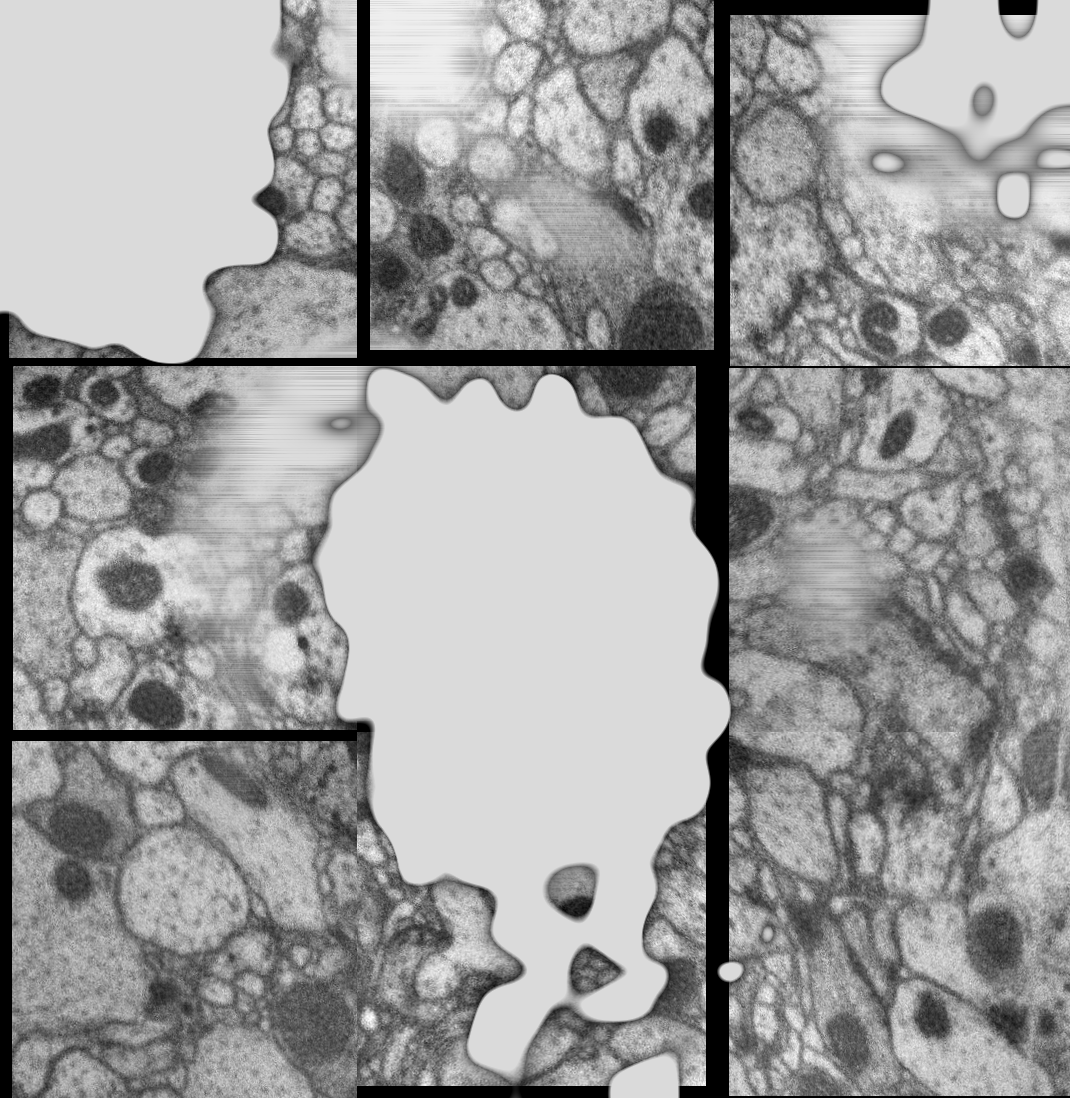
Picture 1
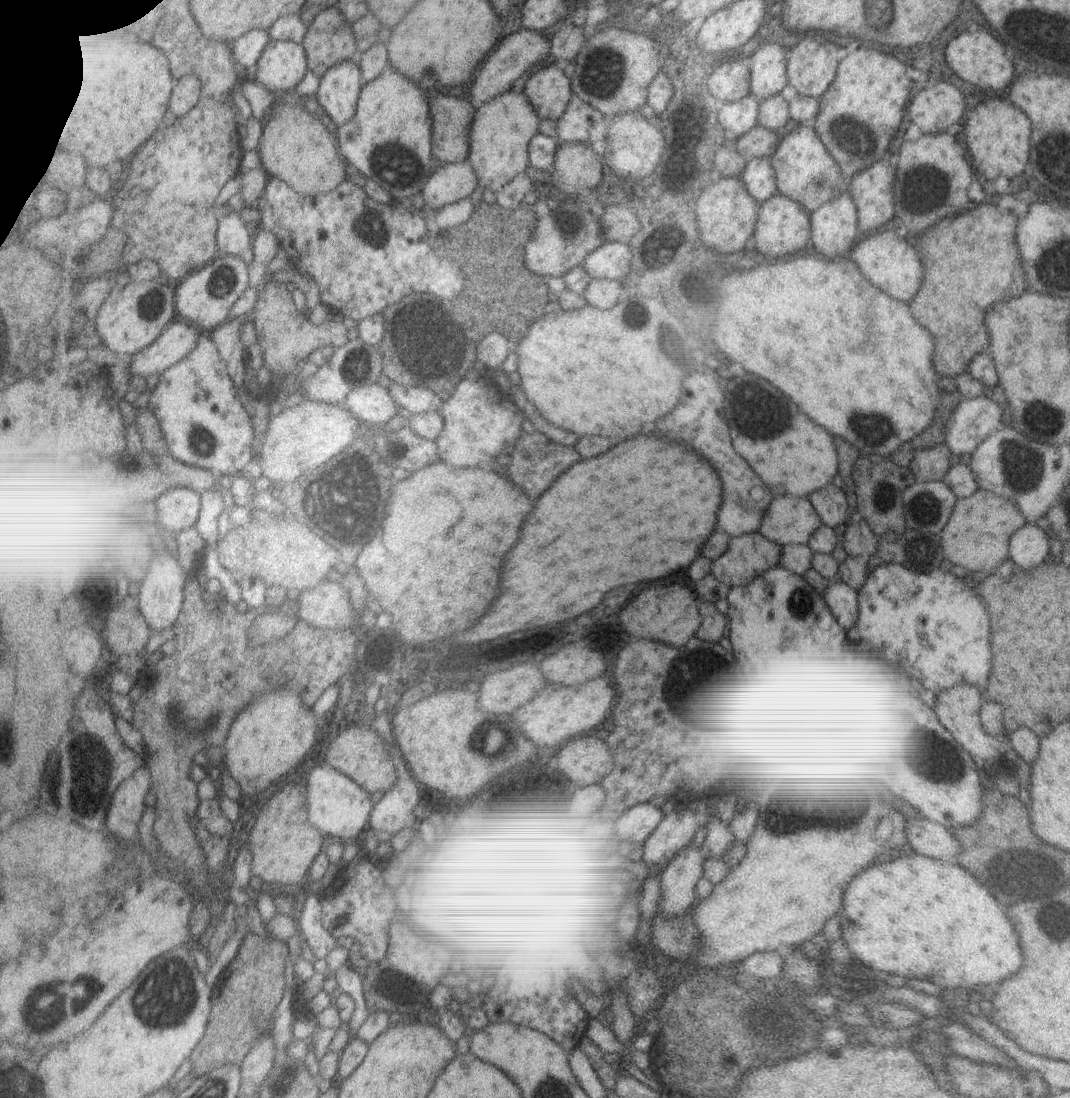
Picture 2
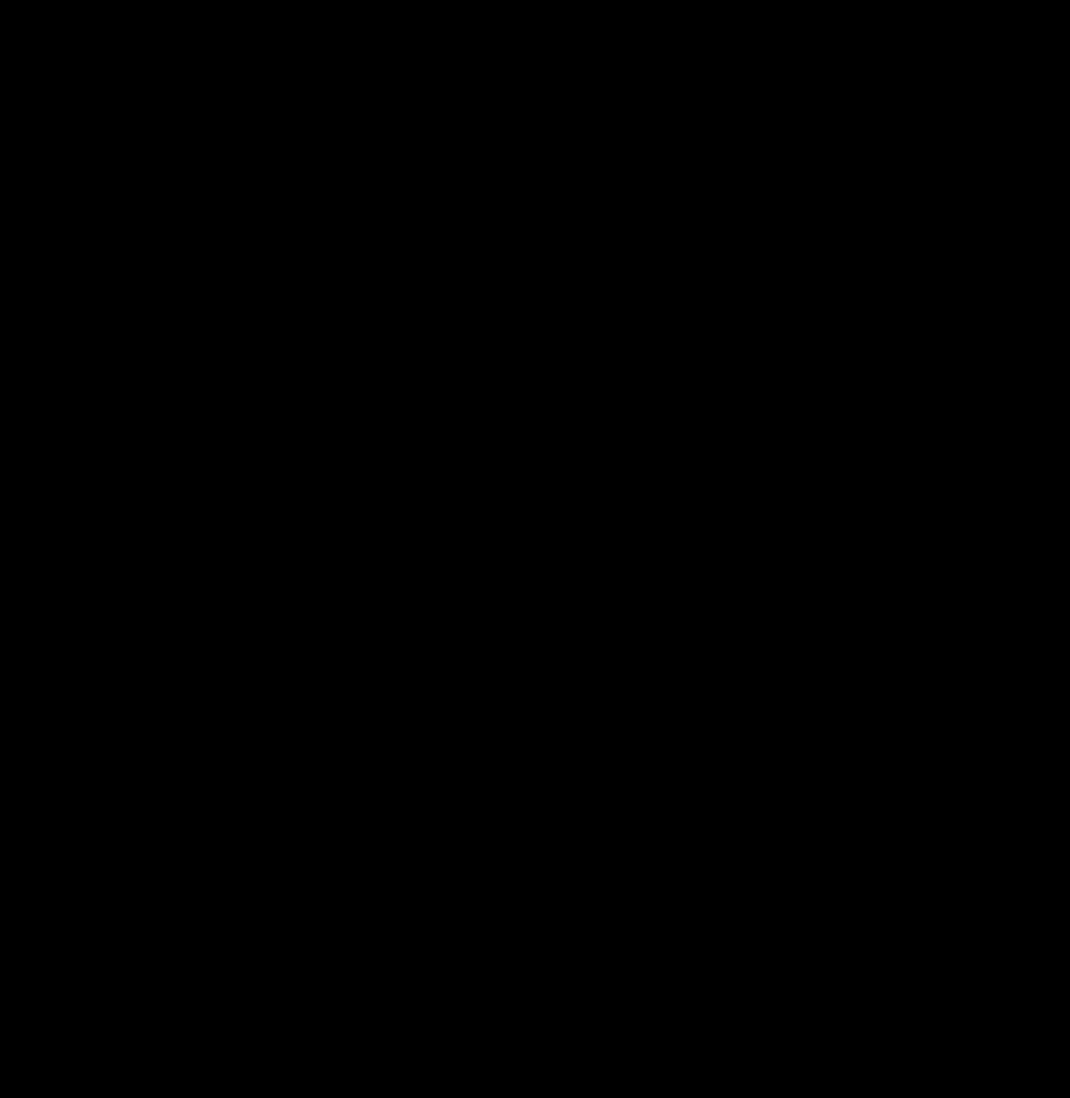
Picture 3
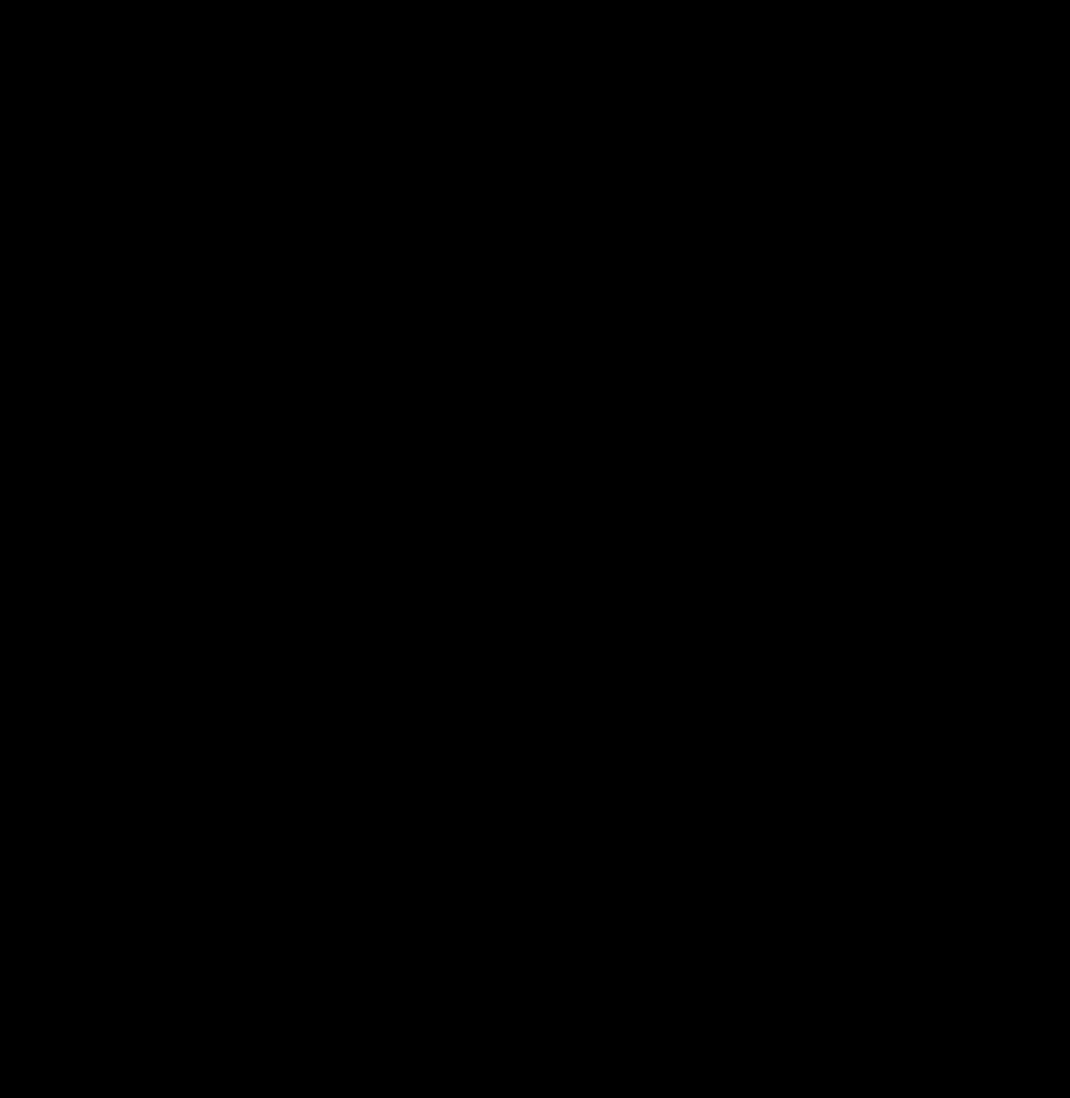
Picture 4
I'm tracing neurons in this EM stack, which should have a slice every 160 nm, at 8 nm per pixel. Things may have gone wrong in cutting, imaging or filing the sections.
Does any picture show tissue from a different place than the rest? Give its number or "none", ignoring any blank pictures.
none

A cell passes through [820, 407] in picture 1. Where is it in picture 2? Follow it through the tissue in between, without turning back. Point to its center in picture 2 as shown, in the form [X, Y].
[286, 337]

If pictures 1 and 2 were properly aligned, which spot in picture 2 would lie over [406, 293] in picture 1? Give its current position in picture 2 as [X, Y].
[700, 319]

